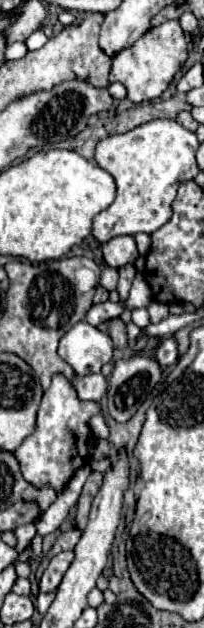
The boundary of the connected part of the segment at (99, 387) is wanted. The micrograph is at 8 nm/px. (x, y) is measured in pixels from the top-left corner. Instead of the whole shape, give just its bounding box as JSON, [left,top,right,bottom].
[73,374,107,402]

